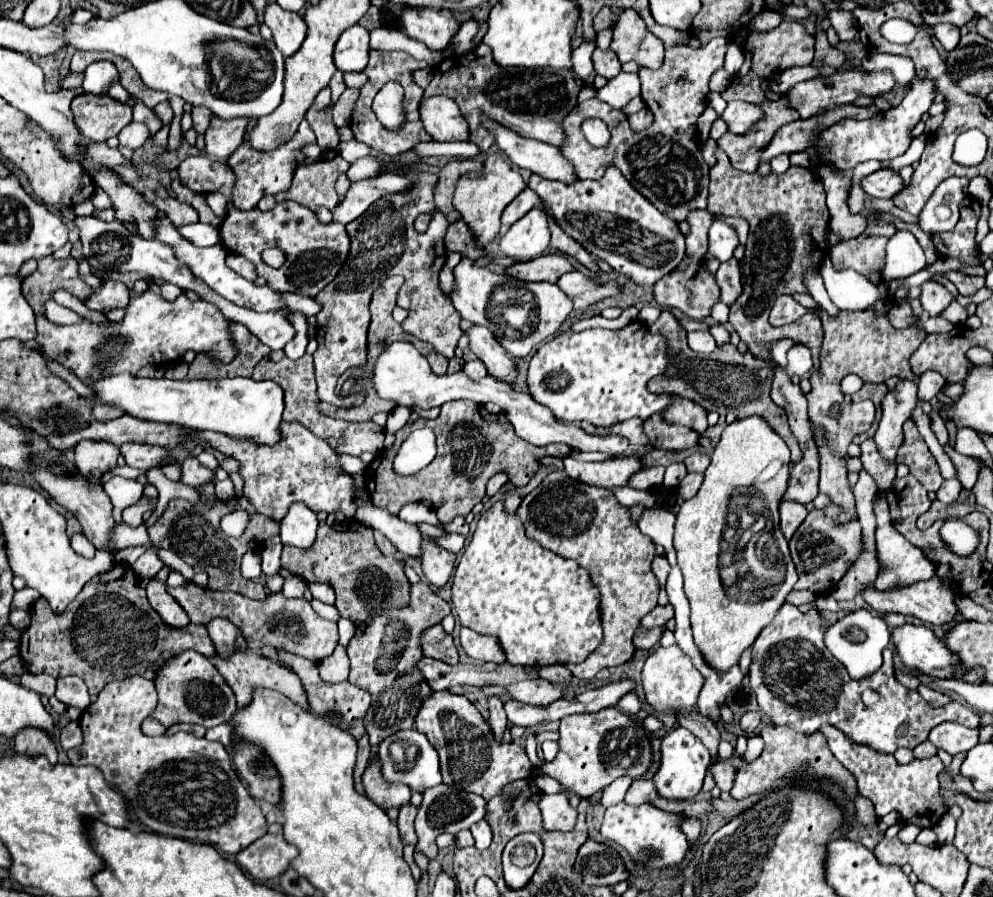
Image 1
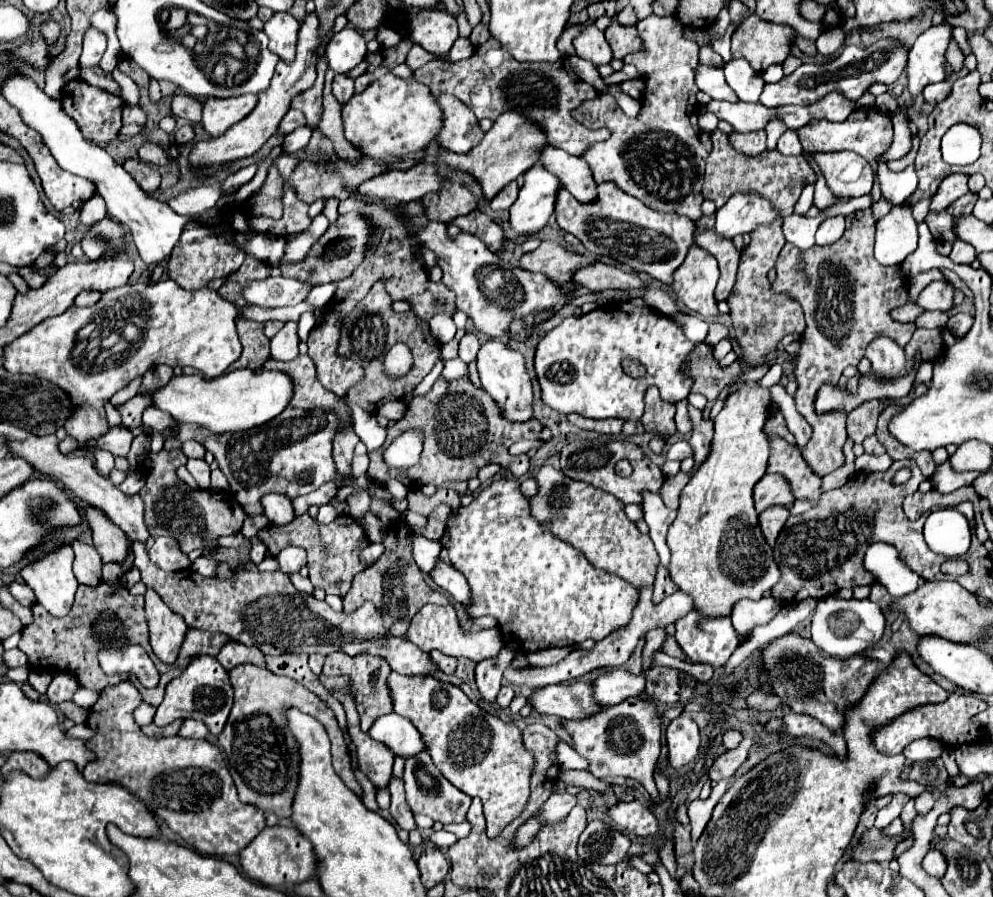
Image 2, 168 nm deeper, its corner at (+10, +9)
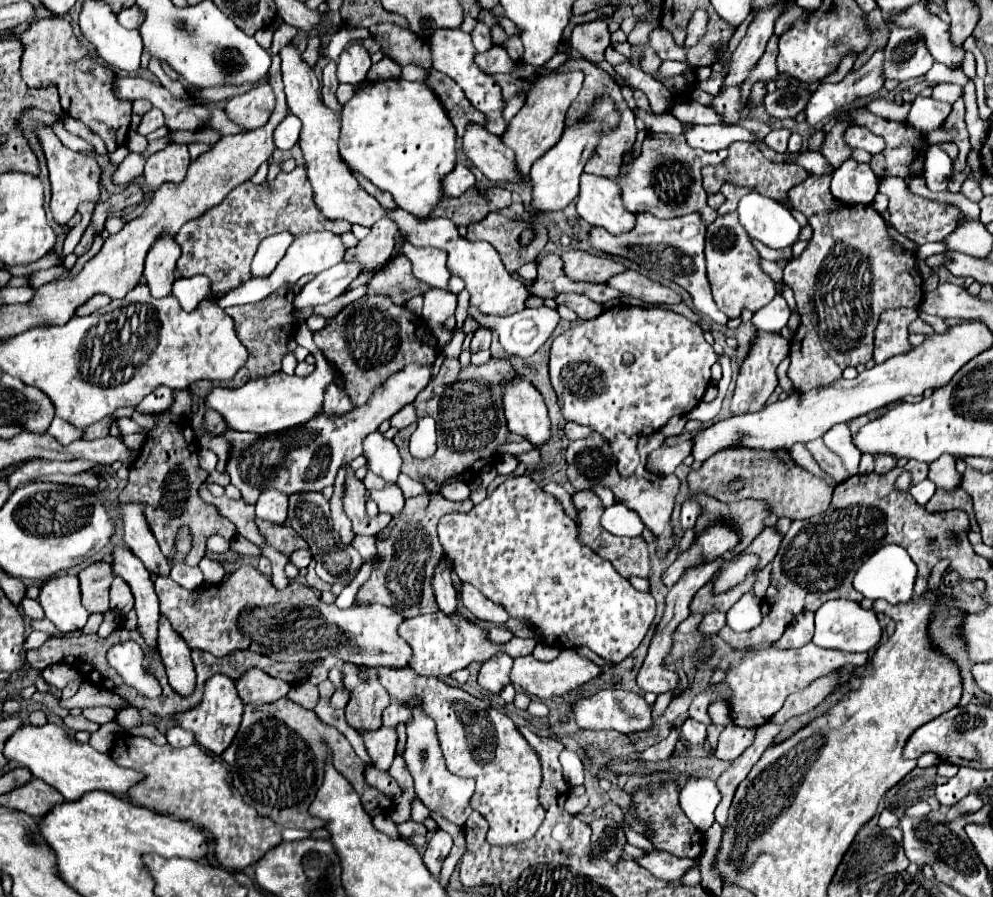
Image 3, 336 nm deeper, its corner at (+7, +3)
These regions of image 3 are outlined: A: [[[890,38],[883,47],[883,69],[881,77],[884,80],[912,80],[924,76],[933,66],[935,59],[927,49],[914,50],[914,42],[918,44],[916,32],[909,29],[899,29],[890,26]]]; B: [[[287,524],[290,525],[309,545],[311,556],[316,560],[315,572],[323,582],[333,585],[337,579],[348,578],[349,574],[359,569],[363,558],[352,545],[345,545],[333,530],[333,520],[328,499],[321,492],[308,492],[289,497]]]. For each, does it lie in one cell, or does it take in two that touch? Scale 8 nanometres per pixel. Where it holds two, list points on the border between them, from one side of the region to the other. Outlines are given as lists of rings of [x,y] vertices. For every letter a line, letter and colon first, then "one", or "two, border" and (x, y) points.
A: one
B: one

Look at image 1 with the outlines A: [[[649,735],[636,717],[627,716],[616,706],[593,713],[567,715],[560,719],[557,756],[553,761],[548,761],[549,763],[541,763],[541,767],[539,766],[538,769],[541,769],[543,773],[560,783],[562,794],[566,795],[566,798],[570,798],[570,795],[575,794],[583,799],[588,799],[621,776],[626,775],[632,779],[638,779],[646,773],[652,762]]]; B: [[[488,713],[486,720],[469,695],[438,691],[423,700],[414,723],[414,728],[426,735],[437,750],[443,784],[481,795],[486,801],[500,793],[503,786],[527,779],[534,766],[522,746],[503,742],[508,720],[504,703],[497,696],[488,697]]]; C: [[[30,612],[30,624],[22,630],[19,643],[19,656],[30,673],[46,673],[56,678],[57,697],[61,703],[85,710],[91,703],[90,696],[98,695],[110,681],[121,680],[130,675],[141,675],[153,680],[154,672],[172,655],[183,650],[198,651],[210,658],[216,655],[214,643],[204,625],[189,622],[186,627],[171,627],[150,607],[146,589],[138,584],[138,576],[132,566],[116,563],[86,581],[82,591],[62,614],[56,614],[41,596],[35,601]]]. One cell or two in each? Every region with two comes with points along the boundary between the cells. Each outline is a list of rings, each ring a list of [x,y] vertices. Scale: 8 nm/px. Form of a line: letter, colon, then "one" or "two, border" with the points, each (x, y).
A: one
B: two, border (486, 720), (486, 724), (492, 732), (492, 737), (497, 742), (502, 742)
C: two, border (56, 678), (66, 674), (75, 674), (84, 682), (90, 695)

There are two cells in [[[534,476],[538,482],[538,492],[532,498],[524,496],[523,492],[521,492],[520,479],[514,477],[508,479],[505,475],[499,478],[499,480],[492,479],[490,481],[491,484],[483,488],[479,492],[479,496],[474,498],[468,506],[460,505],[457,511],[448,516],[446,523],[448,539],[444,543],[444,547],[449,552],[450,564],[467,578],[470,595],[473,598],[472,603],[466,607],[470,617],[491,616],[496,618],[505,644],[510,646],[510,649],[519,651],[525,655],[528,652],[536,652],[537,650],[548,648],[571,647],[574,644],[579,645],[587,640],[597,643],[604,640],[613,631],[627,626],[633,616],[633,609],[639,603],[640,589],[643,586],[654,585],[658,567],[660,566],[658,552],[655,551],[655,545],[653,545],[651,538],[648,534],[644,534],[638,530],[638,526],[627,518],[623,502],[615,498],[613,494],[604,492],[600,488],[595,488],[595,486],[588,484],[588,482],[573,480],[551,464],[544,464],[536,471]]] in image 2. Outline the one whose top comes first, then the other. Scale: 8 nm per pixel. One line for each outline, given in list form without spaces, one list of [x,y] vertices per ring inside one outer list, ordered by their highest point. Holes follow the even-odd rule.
[[[544,464],[536,471],[534,476],[538,482],[538,492],[530,498],[533,517],[537,518],[549,530],[552,530],[553,535],[557,536],[558,539],[569,542],[569,544],[581,551],[595,568],[607,570],[611,574],[615,574],[631,583],[637,589],[654,585],[658,567],[660,566],[658,552],[655,551],[655,545],[653,545],[648,534],[638,530],[638,526],[627,518],[621,500],[618,500],[609,492],[595,488],[588,482],[573,480],[565,476],[563,472],[560,472],[551,464]]]
[[[505,475],[497,479],[492,479],[489,486],[483,488],[479,492],[479,496],[474,498],[468,506],[458,506],[457,511],[454,511],[447,518],[446,533],[448,533],[448,539],[444,543],[444,547],[449,552],[449,560],[451,565],[456,570],[459,570],[460,574],[464,574],[467,578],[467,583],[470,587],[470,595],[472,595],[473,601],[466,607],[470,617],[483,617],[491,616],[497,619],[498,628],[501,629],[502,639],[505,641],[510,649],[519,651],[527,655],[528,652],[536,652],[537,650],[543,650],[556,647],[571,647],[574,644],[583,643],[583,641],[591,640],[600,642],[609,636],[613,631],[619,630],[630,622],[633,616],[633,609],[637,607],[640,599],[640,589],[632,586],[631,583],[626,582],[623,578],[611,574],[607,570],[597,569],[591,565],[588,558],[585,557],[581,551],[576,547],[560,540],[557,536],[553,535],[553,531],[548,527],[541,524],[537,518],[532,516],[532,508],[530,498],[524,496],[520,490],[521,480],[514,477],[507,478]]]

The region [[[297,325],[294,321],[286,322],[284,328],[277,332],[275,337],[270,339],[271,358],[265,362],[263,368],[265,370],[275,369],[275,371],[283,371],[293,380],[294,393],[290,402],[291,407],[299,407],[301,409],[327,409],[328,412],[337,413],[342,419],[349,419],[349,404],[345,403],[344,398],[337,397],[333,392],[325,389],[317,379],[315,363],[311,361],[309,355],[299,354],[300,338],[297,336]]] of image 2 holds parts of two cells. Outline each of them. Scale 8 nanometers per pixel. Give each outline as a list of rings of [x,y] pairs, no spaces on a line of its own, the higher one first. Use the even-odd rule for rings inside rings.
[[[286,322],[284,328],[270,339],[270,354],[274,360],[288,361],[299,356],[298,324]]]
[[[299,354],[297,358],[288,361],[277,361],[272,357],[265,362],[265,370],[283,371],[294,382],[294,393],[291,407],[301,409],[321,408],[340,415],[342,419],[350,418],[350,410],[344,398],[337,397],[325,389],[316,375],[315,363],[309,355]]]

